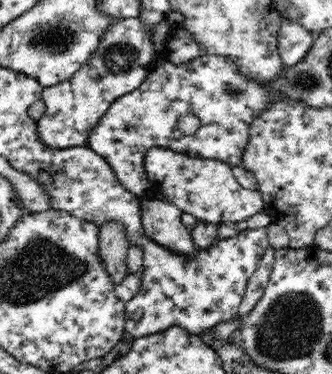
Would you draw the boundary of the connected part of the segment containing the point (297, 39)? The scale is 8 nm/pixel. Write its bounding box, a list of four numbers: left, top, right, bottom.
[277,17,314,66]

